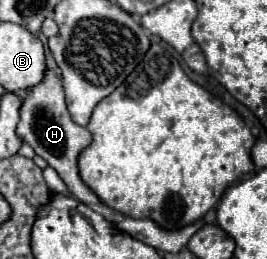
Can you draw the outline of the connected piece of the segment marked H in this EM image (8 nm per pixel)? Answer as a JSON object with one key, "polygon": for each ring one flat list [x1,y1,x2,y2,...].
{"polygon":[[47,68,43,80,39,84,35,84,33,88,27,88,27,96,23,98,19,116,21,116,21,120,17,124,17,136,23,142,27,142,35,150,35,154,45,158,53,170,57,170,61,180,67,184,69,192,85,204,99,202,99,198,91,192,91,188,87,188,83,184,83,180,79,178,79,170,77,170,77,156,81,154,81,150,85,146,91,144,91,132,85,126,79,126,71,120,67,106,65,106,61,76,57,72]]}

